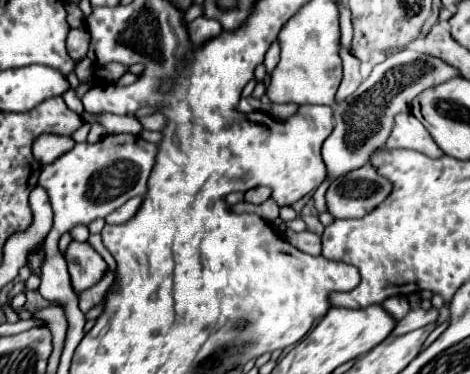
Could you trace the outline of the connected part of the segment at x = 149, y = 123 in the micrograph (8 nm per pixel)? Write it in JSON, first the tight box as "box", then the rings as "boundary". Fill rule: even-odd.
{"box":[140,113,164,131],"boundary":[[[154,113],[154,115],[146,115],[146,117],[142,117],[140,123],[142,123],[142,127],[148,129],[148,131],[158,131],[160,127],[164,127],[164,117]]]}

